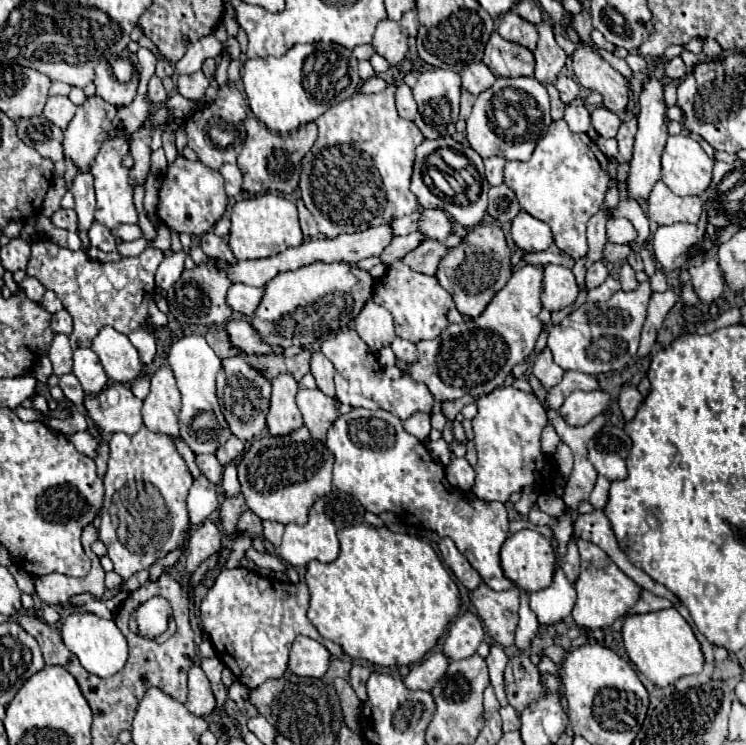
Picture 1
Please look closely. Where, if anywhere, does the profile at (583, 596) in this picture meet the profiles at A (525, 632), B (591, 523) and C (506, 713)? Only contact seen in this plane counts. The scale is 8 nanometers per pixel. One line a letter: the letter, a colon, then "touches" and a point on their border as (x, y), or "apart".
A: apart
B: touches (610, 560)
C: apart

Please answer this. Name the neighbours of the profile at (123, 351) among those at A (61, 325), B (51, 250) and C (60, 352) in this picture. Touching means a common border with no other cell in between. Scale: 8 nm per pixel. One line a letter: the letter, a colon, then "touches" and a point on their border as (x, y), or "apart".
A: apart
B: touches (105, 326)
C: apart

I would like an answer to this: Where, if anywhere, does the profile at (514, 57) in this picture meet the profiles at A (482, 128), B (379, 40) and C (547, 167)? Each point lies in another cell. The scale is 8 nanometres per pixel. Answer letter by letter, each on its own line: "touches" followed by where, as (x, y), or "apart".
A: touches (514, 77)
B: apart
C: apart

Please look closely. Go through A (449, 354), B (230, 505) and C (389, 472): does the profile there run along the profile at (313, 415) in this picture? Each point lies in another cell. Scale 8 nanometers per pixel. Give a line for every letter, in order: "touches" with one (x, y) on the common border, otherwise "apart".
A: apart
B: apart
C: touches (330, 427)

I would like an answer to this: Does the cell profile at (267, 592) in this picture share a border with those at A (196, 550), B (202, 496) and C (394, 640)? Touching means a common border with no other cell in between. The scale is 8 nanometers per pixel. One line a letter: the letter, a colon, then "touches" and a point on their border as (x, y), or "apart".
A: apart
B: apart
C: touches (315, 626)

